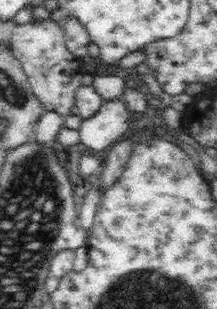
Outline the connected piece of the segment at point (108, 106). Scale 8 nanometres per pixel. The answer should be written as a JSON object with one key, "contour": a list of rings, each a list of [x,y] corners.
{"contour":[[[122,98],[107,100],[95,116],[84,119],[77,130],[78,140],[95,152],[103,151],[127,132],[129,122],[131,111],[125,101]]]}

